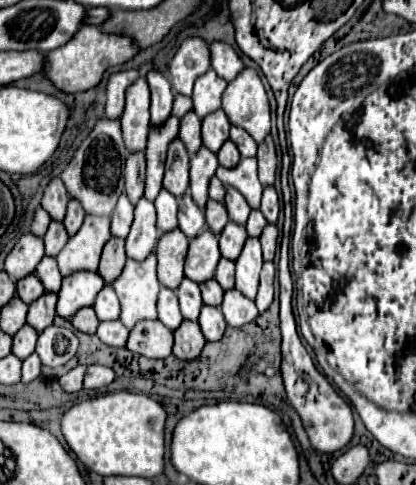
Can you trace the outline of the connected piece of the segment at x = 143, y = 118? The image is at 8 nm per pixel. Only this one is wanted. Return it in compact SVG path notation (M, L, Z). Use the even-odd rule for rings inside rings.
M139 76L125 92L125 110L121 114L123 142L129 152L145 148L149 124L149 86L145 76Z

